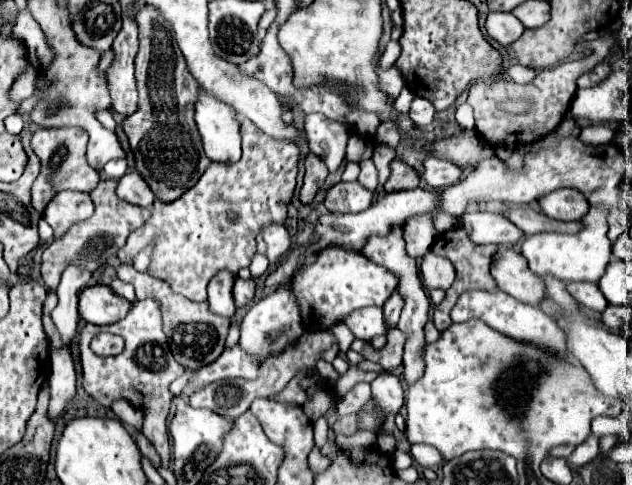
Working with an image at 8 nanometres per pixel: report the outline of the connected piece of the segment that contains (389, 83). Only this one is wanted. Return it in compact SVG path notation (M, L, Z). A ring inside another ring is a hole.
M378 66L378 76L380 76L380 86L384 88L384 92L390 98L396 98L400 94L400 90L406 86L406 81L400 76L398 68L390 68L390 70L382 70Z

